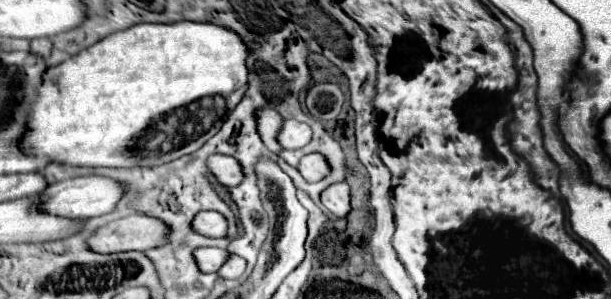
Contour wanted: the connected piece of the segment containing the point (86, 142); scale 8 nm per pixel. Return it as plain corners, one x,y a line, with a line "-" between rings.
177,21
177,23
139,23
121,33
113,33
97,45
69,57
57,67
49,67
45,73
45,81
41,85
41,93
37,95
37,105
33,105
33,117
29,117
29,137
25,137
25,149
29,153
45,155
55,163
65,165
87,165
87,167
135,167
135,165
163,165
183,155
197,151
205,141
209,141
223,125
223,119
241,103
247,85
249,85
249,69
247,57
251,49
245,45
243,37
229,27
215,23
195,23
195,21

